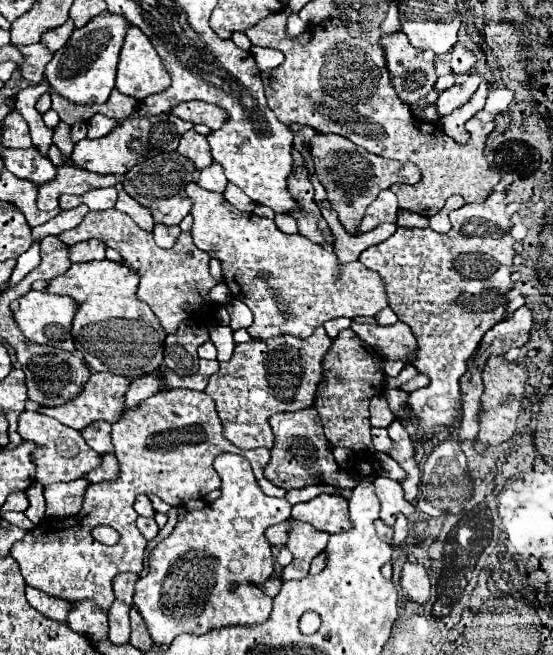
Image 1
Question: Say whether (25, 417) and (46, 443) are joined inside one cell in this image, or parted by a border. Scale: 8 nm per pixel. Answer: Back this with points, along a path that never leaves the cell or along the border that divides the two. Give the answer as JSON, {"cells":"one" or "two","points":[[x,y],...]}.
{"cells":"one","points":[[32,423]]}

